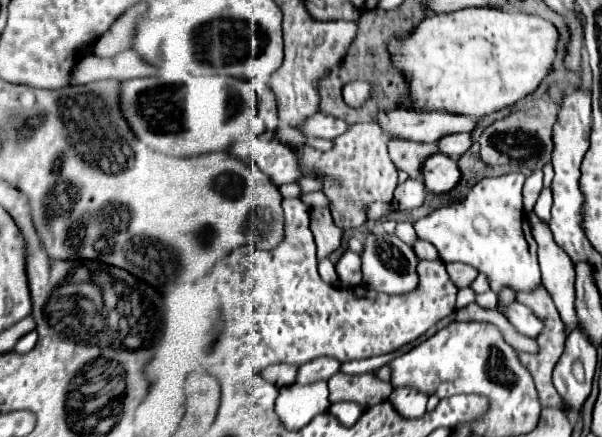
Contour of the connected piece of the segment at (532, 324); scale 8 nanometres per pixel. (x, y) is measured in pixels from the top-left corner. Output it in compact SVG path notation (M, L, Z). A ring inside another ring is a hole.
M518 302L506 306L502 314L506 314L508 322L510 322L520 334L524 334L524 336L528 336L528 338L536 336L536 334L542 330L540 320L536 320L536 316L534 316L526 306L522 306L522 304L518 304Z

